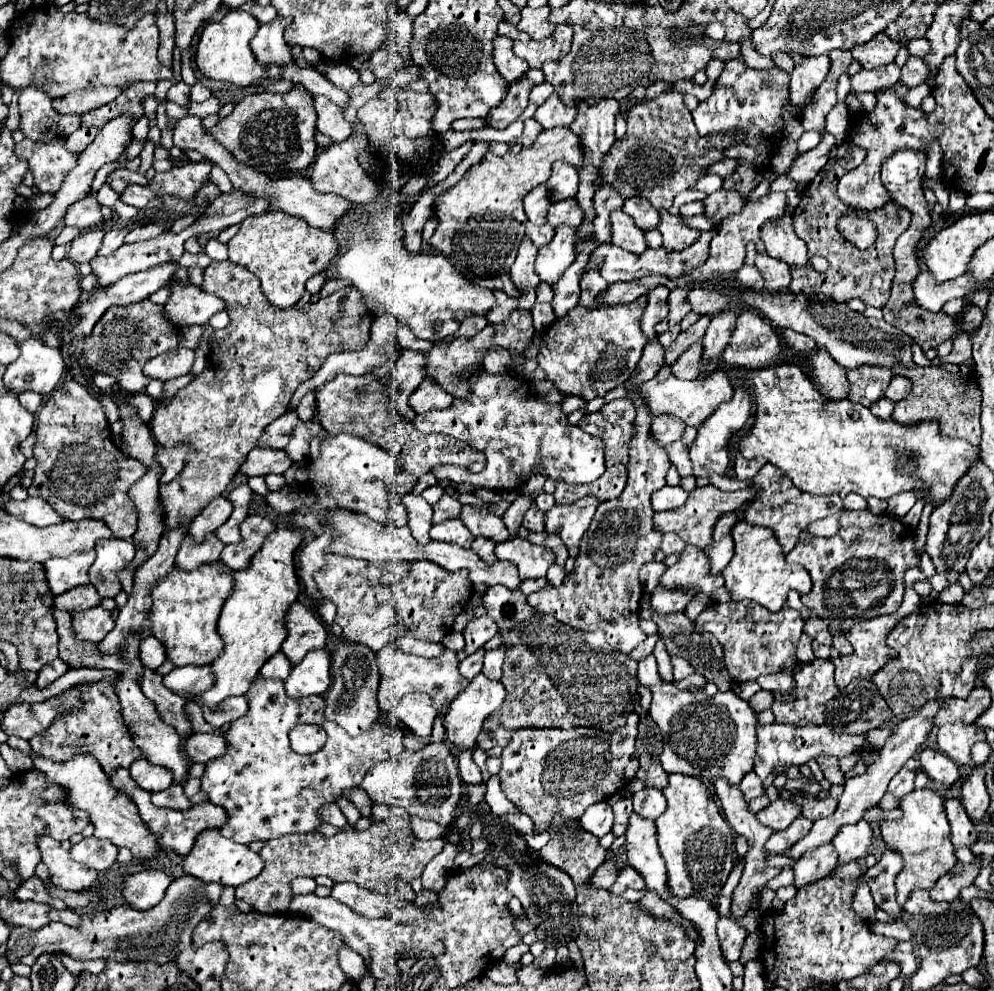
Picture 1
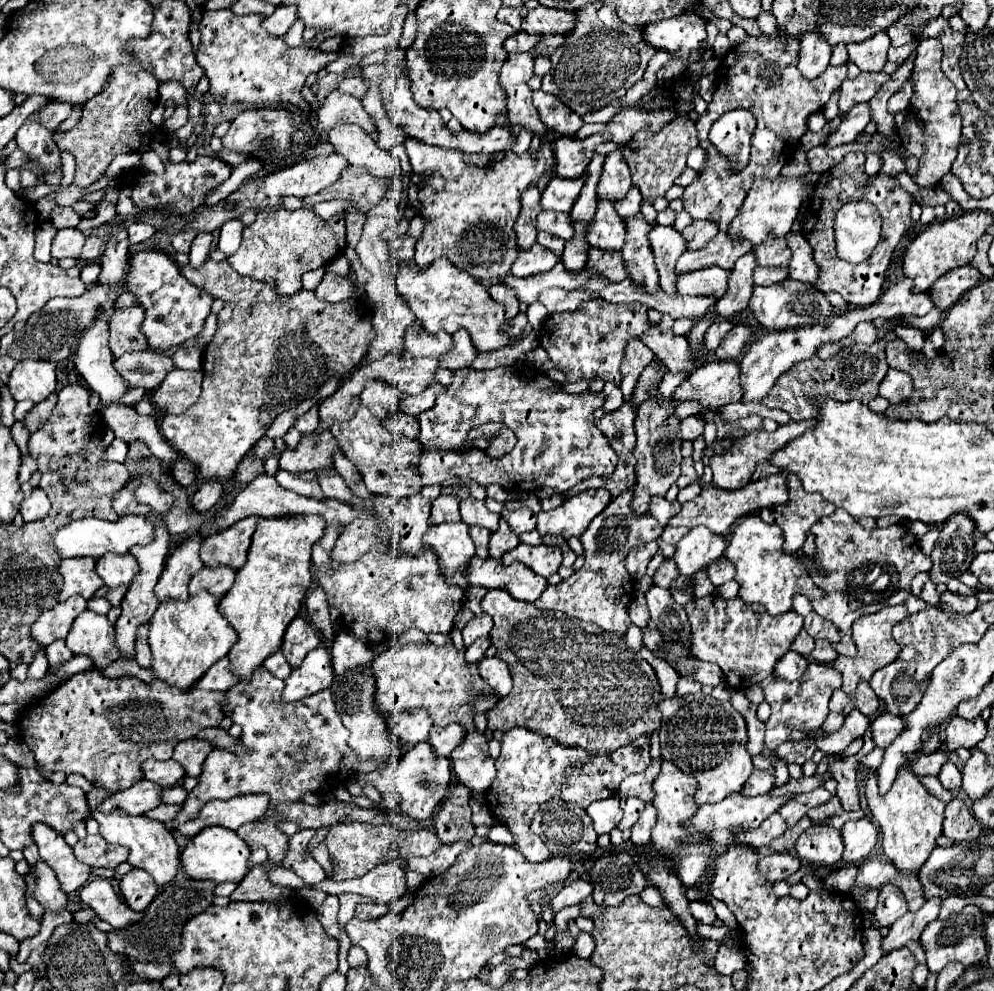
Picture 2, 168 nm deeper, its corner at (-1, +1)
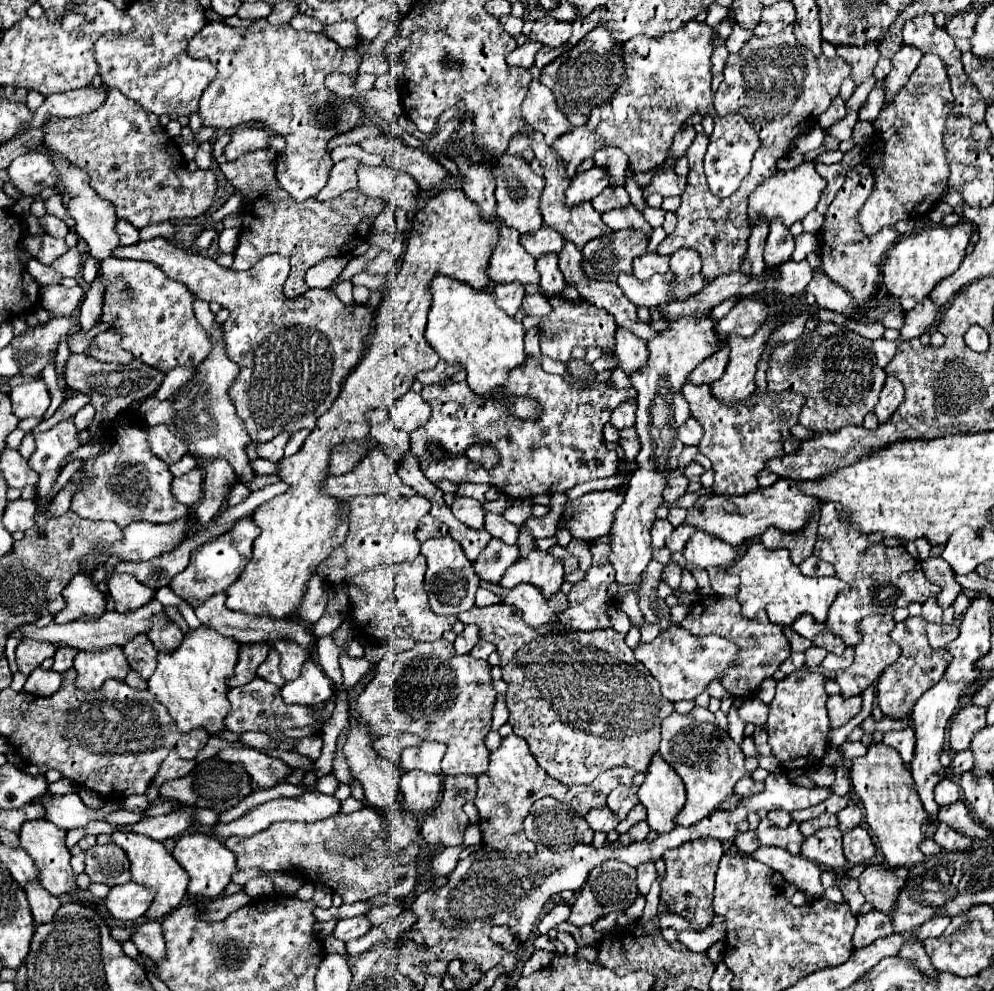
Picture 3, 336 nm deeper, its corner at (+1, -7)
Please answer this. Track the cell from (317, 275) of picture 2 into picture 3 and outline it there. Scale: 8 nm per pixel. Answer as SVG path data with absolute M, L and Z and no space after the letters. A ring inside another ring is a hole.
M331 257L331 259L325 259L325 261L317 263L317 265L313 265L305 275L307 287L327 289L341 275L347 261L349 261L349 257Z

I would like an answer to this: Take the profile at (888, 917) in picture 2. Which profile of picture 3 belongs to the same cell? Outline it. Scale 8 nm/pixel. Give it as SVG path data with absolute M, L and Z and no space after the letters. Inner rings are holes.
M873 909L873 911L857 917L857 929L855 929L855 935L853 935L853 945L857 949L867 947L875 939L887 937L891 933L893 933L893 919L887 913Z

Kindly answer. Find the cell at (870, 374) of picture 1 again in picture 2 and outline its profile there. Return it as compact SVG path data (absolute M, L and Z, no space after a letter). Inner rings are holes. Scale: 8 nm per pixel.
M883 341L873 343L873 345L853 343L853 345L843 345L841 351L831 359L813 357L803 363L797 363L779 377L779 381L771 387L771 393L767 393L767 397L763 397L763 405L787 411L793 421L815 417L813 399L815 401L823 401L823 397L833 397L835 401L857 399L863 405L867 405L871 399L877 397L879 383L883 381L883 377L889 369L885 363L883 347L885 347Z

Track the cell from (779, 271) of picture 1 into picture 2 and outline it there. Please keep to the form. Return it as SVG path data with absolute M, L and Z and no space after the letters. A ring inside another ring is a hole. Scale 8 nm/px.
M771 237L771 239L763 241L763 245L755 245L753 251L757 255L757 263L763 267L787 265L791 259L791 249L787 247L785 237L781 237L781 239Z

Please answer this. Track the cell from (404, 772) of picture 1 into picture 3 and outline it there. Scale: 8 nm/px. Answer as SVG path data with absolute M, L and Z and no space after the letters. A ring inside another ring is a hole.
M413 769L403 773L399 787L403 797L403 809L413 815L419 815L419 813L429 813L437 807L443 779L441 775L435 775L435 773L431 775L431 773Z

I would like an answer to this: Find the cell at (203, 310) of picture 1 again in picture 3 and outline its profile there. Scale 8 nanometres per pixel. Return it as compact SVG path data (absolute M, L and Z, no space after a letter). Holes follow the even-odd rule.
M107 257L105 261L101 261L101 273L105 273L105 317L101 321L109 321L113 329L123 335L123 349L131 351L135 359L167 373L177 365L199 365L209 355L209 337L205 329L201 329L193 313L195 297L183 283L169 279L155 263L129 261L117 257Z

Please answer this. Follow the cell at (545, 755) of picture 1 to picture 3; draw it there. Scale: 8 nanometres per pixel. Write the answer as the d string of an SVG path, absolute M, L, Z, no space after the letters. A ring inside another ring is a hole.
M511 733L505 737L497 751L489 757L489 769L485 775L477 779L477 795L475 795L475 807L479 809L479 827L483 835L483 843L497 849L497 851L513 851L513 853L535 853L535 843L529 841L523 833L523 821L529 815L529 809L533 801L541 797L555 797L557 801L567 803L577 813L587 815L595 807L607 805L607 795L617 785L631 785L635 777L635 771L621 765L607 769L601 773L593 783L589 785L563 785L561 781L549 777L535 761L535 757L529 751L529 745L525 739Z

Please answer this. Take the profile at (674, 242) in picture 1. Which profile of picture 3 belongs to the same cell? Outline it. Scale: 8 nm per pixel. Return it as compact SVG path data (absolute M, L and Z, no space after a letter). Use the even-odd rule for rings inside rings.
M647 251L645 255L633 259L633 275L637 279L649 279L655 273L667 273L669 271L669 257L659 255L657 251Z

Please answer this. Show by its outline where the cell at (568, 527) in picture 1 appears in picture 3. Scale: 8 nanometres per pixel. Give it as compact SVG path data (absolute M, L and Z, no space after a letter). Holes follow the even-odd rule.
M593 491L575 501L567 501L557 529L569 529L573 539L583 541L607 535L621 501L623 497L615 491Z

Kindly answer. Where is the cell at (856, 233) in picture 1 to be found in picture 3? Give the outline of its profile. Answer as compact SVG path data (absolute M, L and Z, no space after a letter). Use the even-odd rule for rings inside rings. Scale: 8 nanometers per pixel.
M925 53L895 97L889 109L881 111L881 117L873 123L875 143L873 147L885 155L883 165L875 167L869 157L861 163L873 167L875 191L857 213L861 231L869 237L885 225L895 225L903 219L921 219L929 209L941 201L949 181L949 159L945 151L943 131L949 113L953 111L953 93L947 79L947 69L937 55Z

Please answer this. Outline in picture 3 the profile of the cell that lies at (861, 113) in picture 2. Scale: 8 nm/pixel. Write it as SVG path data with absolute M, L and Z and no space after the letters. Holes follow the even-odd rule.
M879 81L877 87L869 93L863 107L859 109L859 121L873 123L877 119L877 115L881 113L881 109L883 109L883 99L885 99L885 93L881 93L881 81Z

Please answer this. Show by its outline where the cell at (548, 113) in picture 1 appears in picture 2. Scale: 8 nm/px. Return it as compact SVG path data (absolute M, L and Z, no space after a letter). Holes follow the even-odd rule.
M541 89L533 91L533 105L539 111L541 121L559 135L571 135L571 133L575 135L583 125L579 115L575 115L555 95L543 93Z

